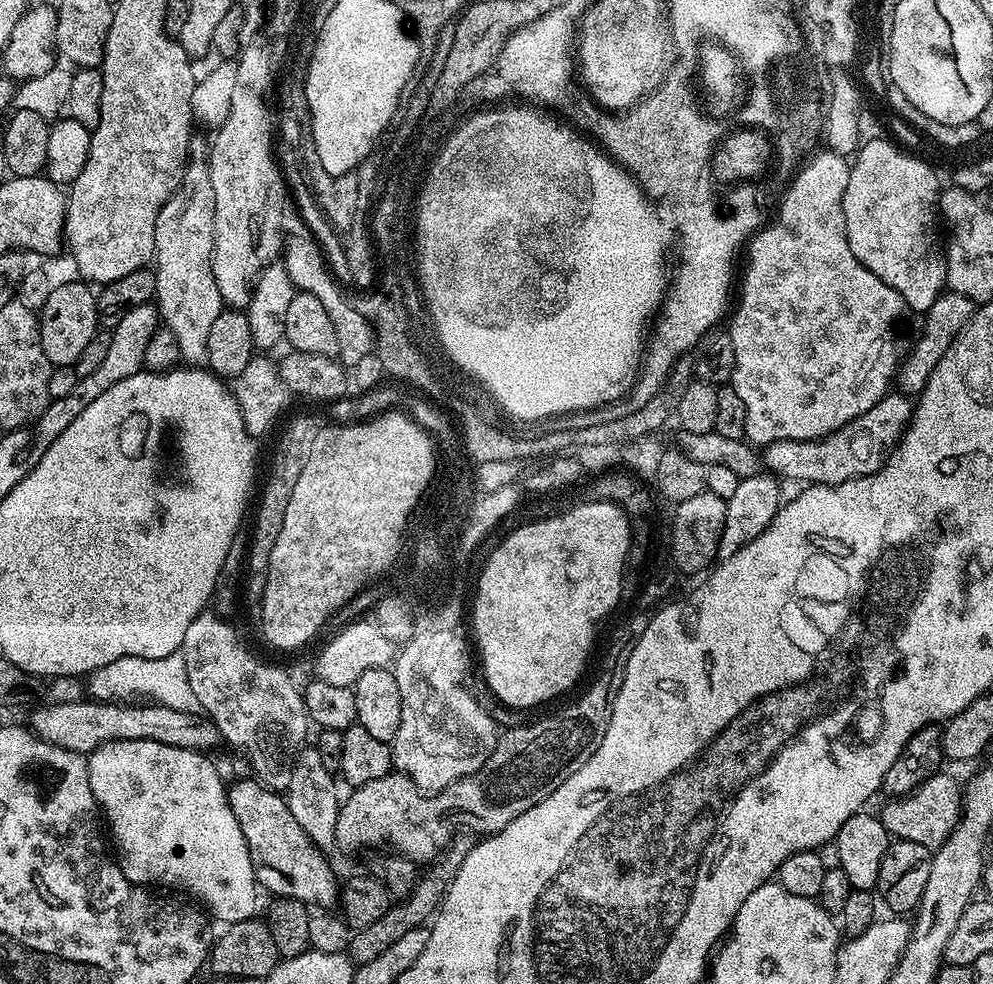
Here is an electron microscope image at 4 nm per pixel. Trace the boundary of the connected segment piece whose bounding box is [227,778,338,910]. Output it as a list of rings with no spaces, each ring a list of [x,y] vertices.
[[[237,778],[227,785],[228,801],[230,810],[234,810],[234,818],[238,818],[238,826],[242,826],[242,838],[246,838],[246,850],[250,850],[250,862],[254,866],[257,885],[264,888],[272,896],[293,896],[295,900],[315,906],[317,909],[328,910],[337,903],[338,900],[338,880],[336,884],[336,872],[328,865],[328,860],[323,851],[315,848],[306,834],[302,831],[302,826],[298,826],[294,814],[290,814],[290,806],[287,799],[281,793],[272,791],[265,784],[260,783],[255,778]]]

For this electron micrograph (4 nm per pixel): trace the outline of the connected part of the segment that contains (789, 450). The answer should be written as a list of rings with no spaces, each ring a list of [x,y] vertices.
[[[889,391],[874,407],[866,410],[866,414],[820,440],[783,440],[763,445],[763,467],[781,481],[797,480],[800,486],[838,485],[857,476],[874,474],[887,461],[889,451],[900,443],[904,429],[912,421],[913,407],[913,401],[905,393]]]

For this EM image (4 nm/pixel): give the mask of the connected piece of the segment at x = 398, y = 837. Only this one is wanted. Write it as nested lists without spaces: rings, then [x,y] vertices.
[[[393,770],[349,792],[352,793],[345,795],[340,805],[336,827],[336,844],[348,852],[389,844],[389,849],[406,853],[412,861],[422,862],[428,856],[428,848],[435,849],[438,838],[445,832],[446,818],[440,809],[438,795],[420,791],[418,785],[401,772]]]

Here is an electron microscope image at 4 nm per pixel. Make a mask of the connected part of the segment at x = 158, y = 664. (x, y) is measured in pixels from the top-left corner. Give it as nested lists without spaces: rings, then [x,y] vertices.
[[[181,651],[166,654],[166,658],[118,658],[115,662],[110,662],[110,666],[89,672],[86,683],[89,692],[87,695],[96,702],[151,702],[186,714],[201,711],[198,697],[190,687],[184,653]]]

